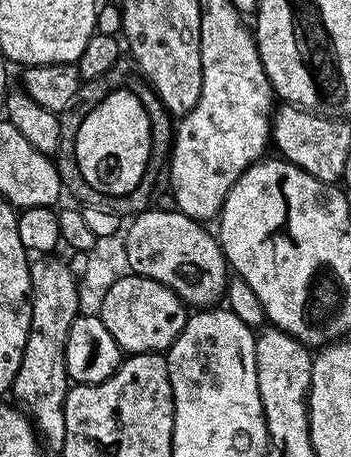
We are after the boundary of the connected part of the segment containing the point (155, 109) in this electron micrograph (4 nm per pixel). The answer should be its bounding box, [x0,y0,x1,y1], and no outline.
[54,77,174,217]

